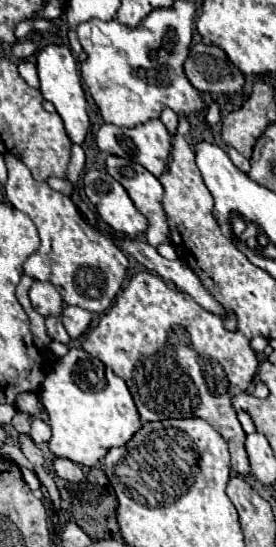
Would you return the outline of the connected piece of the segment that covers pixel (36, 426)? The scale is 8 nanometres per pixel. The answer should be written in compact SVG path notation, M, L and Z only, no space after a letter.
M33 416L31 418L31 436L35 442L49 442L49 424L39 418L39 416Z

